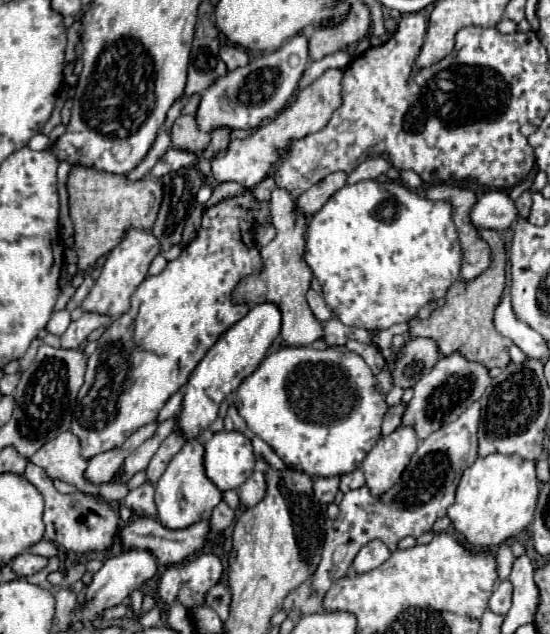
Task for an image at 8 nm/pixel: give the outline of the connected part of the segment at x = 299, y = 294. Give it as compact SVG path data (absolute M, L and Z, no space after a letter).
M273 189L271 201L269 201L269 213L271 223L277 231L271 243L261 247L261 259L263 269L259 275L251 275L239 281L239 285L233 291L233 303L247 303L247 305L259 305L259 303L273 303L281 311L281 345L287 347L307 347L313 341L323 337L323 323L317 321L317 317L311 313L305 293L311 285L311 269L305 265L303 259L303 245L305 245L305 217L295 211L295 201L289 197L285 189Z

